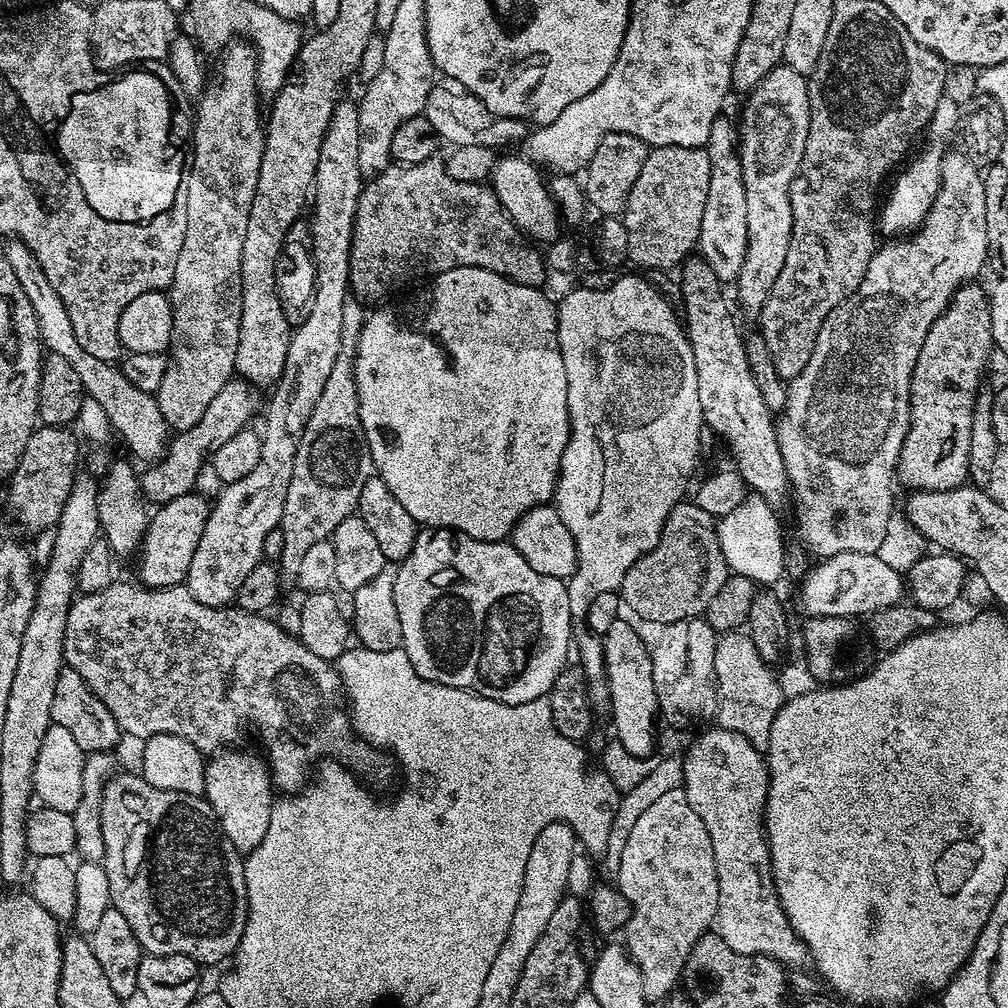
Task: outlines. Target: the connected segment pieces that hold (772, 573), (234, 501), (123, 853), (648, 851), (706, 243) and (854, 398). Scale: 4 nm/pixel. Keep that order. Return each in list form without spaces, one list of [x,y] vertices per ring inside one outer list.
[[[748,494],[734,510],[715,521],[715,547],[729,569],[757,586],[772,586],[784,572],[784,528],[776,512],[763,497]]]
[[[337,99],[322,138],[310,189],[312,221],[308,224],[316,271],[314,298],[310,314],[306,314],[306,322],[295,325],[286,350],[284,369],[271,389],[272,401],[268,404],[260,437],[260,460],[246,478],[223,485],[220,495],[209,507],[202,538],[198,538],[198,550],[194,550],[194,558],[190,558],[186,586],[198,602],[211,608],[231,605],[244,579],[265,559],[265,547],[270,540],[268,535],[271,532],[273,535],[280,526],[290,474],[294,474],[298,442],[306,430],[306,422],[310,422],[310,414],[314,414],[314,406],[326,386],[326,378],[330,378],[330,370],[334,370],[334,362],[338,362],[342,354],[342,310],[350,300],[348,254],[352,245],[356,202],[362,187],[356,105],[355,99]]]
[[[124,772],[113,775],[108,783],[104,785],[104,791],[100,798],[100,829],[102,830],[102,842],[104,843],[104,858],[102,861],[106,877],[109,879],[111,907],[117,908],[130,922],[130,930],[138,938],[141,949],[145,953],[154,956],[188,956],[201,966],[207,964],[220,964],[224,959],[231,957],[235,953],[240,939],[244,933],[243,923],[238,922],[238,918],[243,917],[248,911],[248,895],[244,885],[244,860],[241,853],[229,851],[228,868],[224,865],[224,852],[220,849],[222,836],[218,831],[216,815],[212,812],[208,801],[200,796],[191,796],[185,792],[175,792],[174,790],[162,790],[154,787],[150,782],[146,782],[143,775],[132,772]]]
[[[669,794],[659,798],[635,822],[634,828],[624,840],[620,852],[620,884],[618,891],[626,898],[630,915],[626,925],[628,944],[626,951],[644,979],[649,993],[667,997],[671,988],[681,983],[684,963],[690,950],[700,937],[715,925],[718,910],[718,874],[714,862],[714,846],[706,826],[688,801],[680,794]]]
[[[726,114],[715,118],[705,152],[710,160],[709,193],[706,196],[705,213],[702,214],[699,253],[722,284],[735,283],[744,268],[745,250],[748,245],[746,234],[746,194],[742,185],[738,134]]]
[[[960,152],[943,153],[932,206],[919,227],[903,238],[888,242],[885,248],[884,245],[877,247],[856,291],[822,322],[814,354],[810,354],[806,370],[788,384],[785,406],[775,421],[790,492],[800,503],[796,508],[800,536],[805,546],[820,552],[821,557],[839,552],[878,552],[887,523],[894,514],[891,484],[894,484],[895,461],[904,440],[898,434],[888,435],[892,432],[896,411],[899,408],[901,411],[902,401],[907,397],[918,350],[922,350],[930,326],[944,313],[953,294],[966,282],[975,281],[984,263],[989,263],[984,177],[972,157]]]

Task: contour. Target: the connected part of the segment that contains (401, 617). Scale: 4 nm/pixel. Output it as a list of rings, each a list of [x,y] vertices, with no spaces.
[[[421,527],[416,533],[416,541],[405,560],[399,561],[395,569],[393,582],[394,606],[397,607],[398,620],[401,623],[401,641],[404,653],[410,658],[414,670],[422,678],[435,684],[445,684],[451,688],[464,688],[477,696],[485,696],[503,704],[525,704],[547,697],[554,686],[555,679],[566,668],[572,639],[572,615],[568,598],[568,588],[563,579],[540,574],[526,562],[522,554],[518,554],[511,542],[504,540],[479,540],[470,538],[451,528]]]

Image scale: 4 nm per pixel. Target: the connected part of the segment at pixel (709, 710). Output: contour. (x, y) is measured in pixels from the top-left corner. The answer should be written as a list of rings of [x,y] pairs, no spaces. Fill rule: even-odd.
[[[624,603],[619,606],[618,618],[636,630],[650,653],[661,719],[676,728],[684,728],[694,720],[713,719],[719,709],[714,670],[718,634],[715,634],[714,626],[701,617],[672,623],[646,621]]]

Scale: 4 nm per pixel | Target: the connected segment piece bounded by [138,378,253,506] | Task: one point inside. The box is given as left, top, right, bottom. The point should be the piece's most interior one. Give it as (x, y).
(173, 475)

